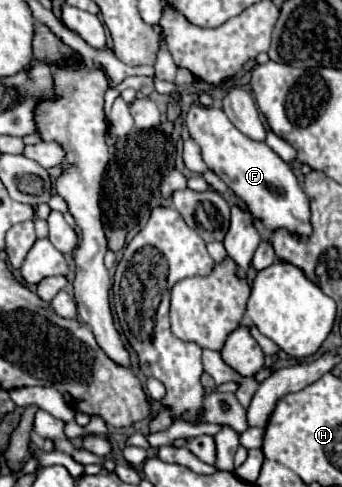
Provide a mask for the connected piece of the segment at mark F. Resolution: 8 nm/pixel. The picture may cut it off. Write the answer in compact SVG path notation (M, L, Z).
M192 105L186 117L186 125L192 139L202 147L202 157L208 169L230 183L228 187L238 193L250 213L264 225L264 229L286 229L288 233L296 235L312 235L308 197L302 191L290 165L284 163L272 149L268 149L266 143L244 137L244 133L240 133L230 123L226 113L216 107Z

